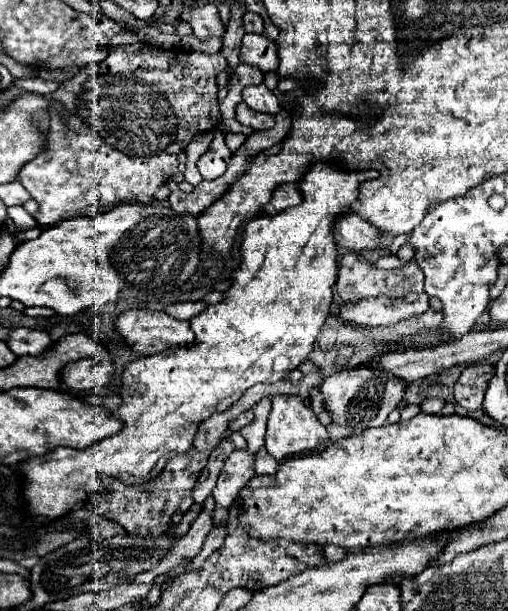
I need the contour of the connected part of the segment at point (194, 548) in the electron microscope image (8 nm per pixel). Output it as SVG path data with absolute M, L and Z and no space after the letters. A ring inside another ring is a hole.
M209 495L203 503L199 517L193 521L191 529L171 545L167 555L153 569L133 575L131 581L133 583L153 583L155 577L165 575L171 569L177 569L179 573L183 573L189 567L189 563L199 555L205 537L213 529L213 509L215 509L215 499L213 495Z

